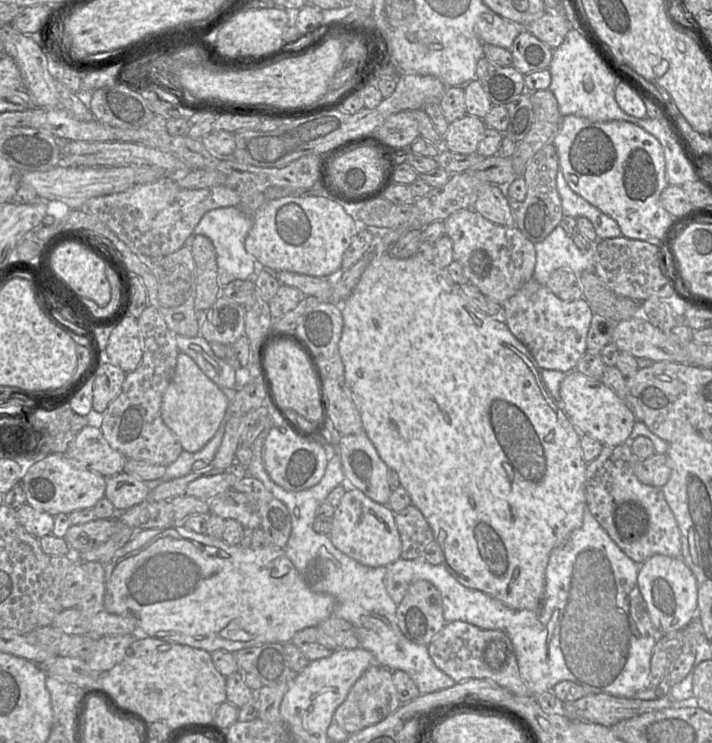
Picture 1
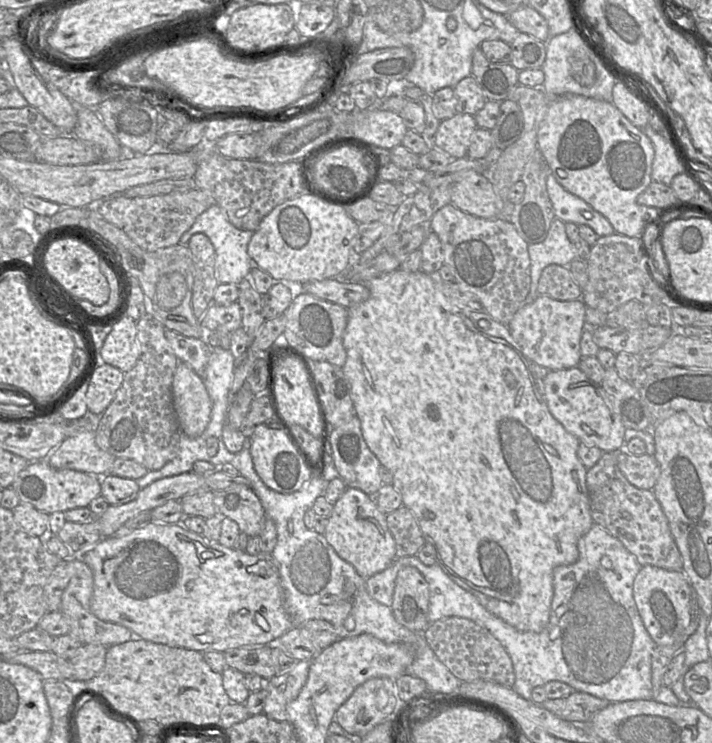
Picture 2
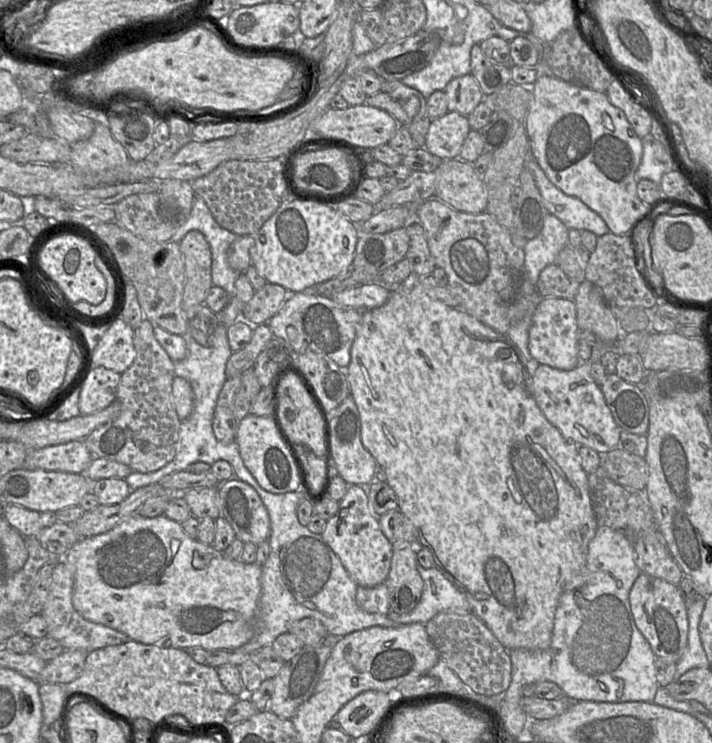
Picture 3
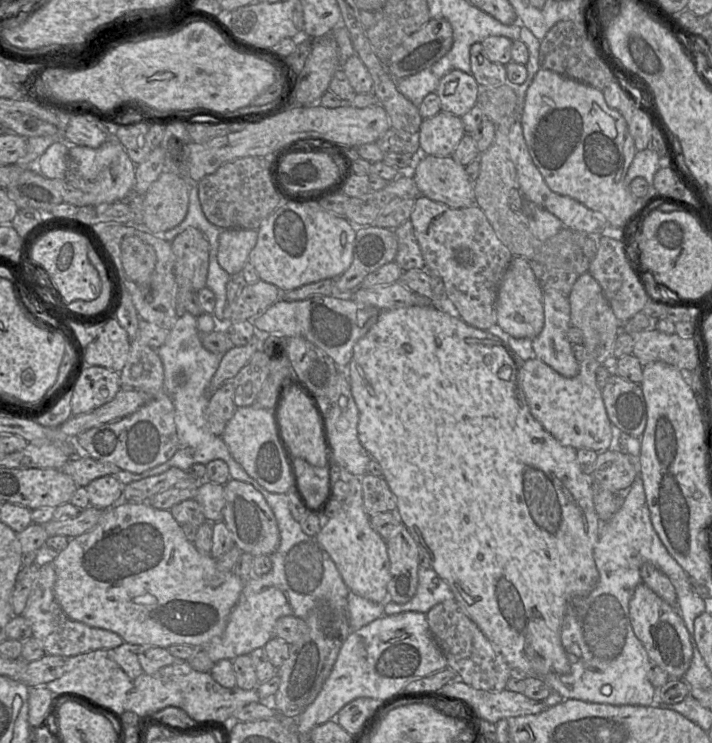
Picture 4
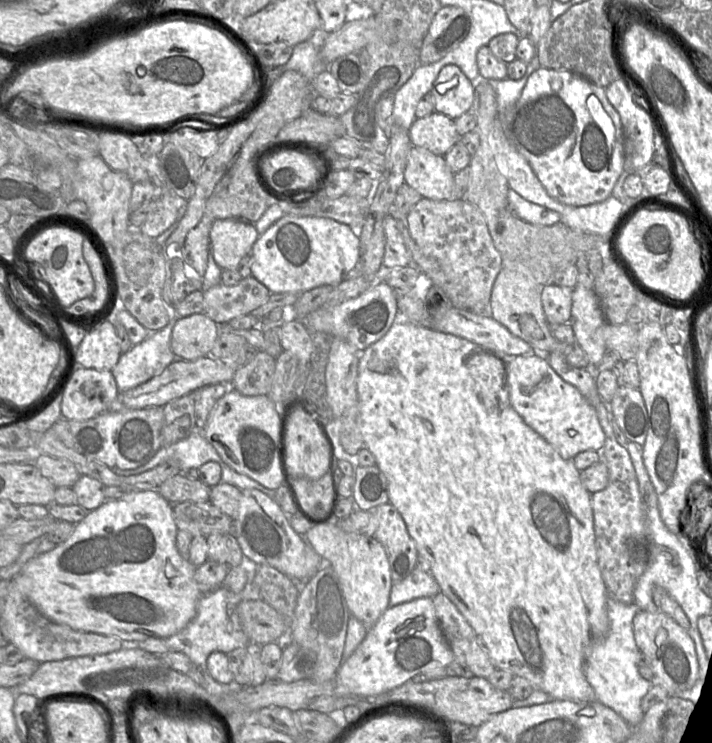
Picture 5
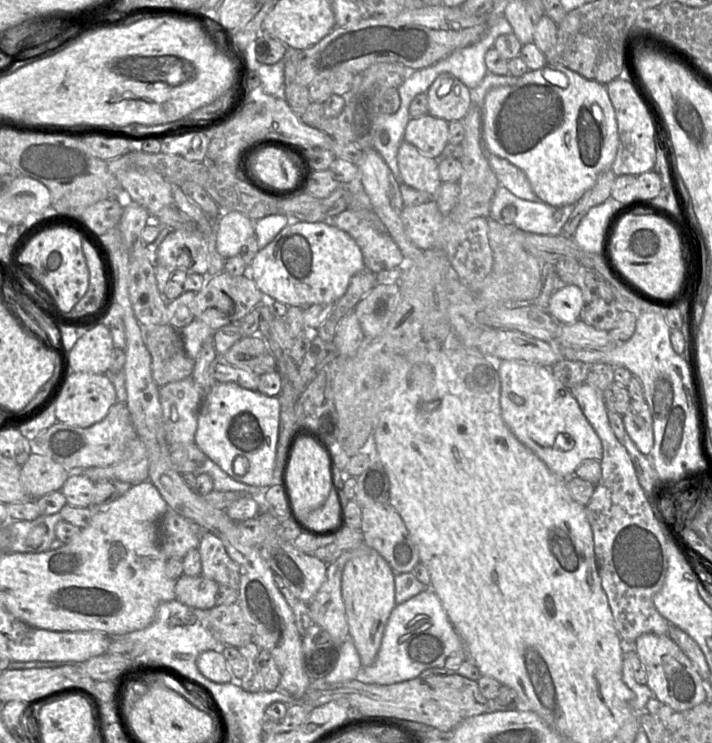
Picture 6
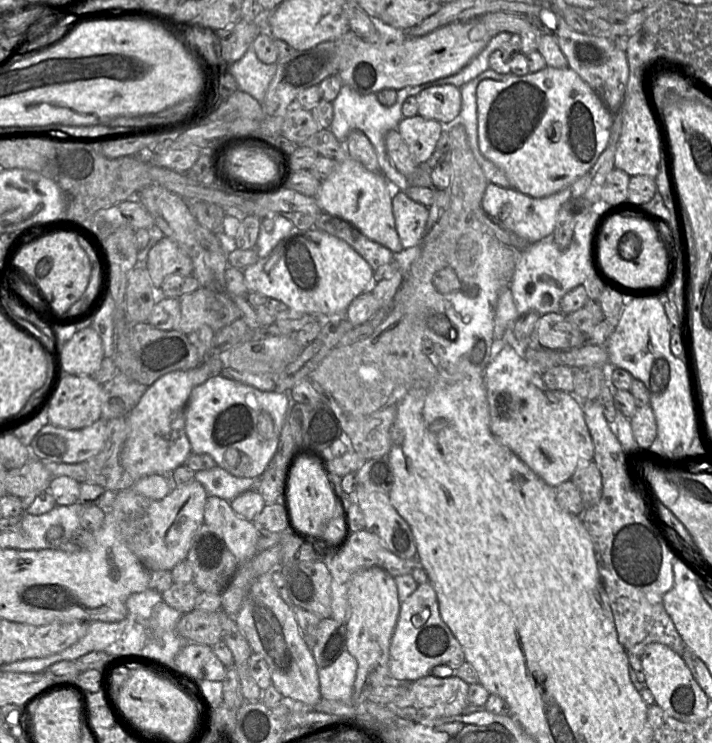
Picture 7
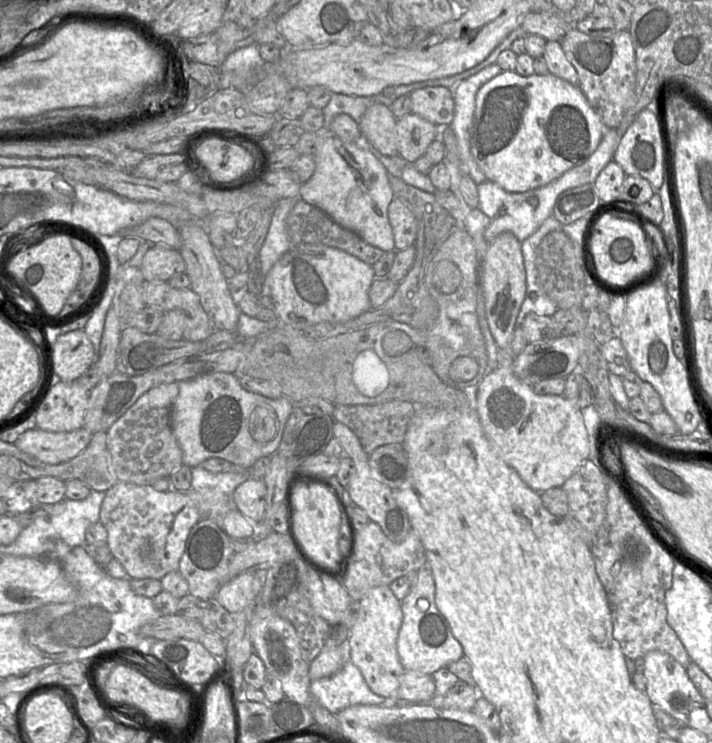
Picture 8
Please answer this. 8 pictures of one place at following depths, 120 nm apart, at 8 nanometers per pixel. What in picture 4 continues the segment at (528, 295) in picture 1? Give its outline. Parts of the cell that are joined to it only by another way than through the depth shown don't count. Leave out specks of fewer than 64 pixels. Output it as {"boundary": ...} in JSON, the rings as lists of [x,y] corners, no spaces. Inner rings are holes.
{"boundary":[[[555,289],[543,290],[543,307],[543,329],[532,340],[536,358],[564,377],[575,377],[579,372],[579,362],[567,338],[567,330],[571,326],[568,295]]]}

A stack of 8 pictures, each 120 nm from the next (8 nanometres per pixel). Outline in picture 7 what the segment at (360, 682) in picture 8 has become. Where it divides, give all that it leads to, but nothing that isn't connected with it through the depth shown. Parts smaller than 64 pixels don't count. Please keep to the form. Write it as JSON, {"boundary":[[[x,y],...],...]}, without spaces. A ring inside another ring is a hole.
{"boundary":[[[347,651],[328,667],[318,668],[321,697],[327,700],[350,703],[357,672],[357,661]]]}

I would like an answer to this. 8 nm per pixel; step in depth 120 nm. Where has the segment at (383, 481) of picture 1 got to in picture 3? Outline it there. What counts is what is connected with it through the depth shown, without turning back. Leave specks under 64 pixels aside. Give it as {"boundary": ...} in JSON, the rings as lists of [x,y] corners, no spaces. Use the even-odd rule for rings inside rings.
{"boundary":[[[351,395],[335,409],[327,411],[330,430],[331,457],[338,475],[349,485],[368,486],[373,482],[376,461],[361,441],[361,424],[358,409]]]}

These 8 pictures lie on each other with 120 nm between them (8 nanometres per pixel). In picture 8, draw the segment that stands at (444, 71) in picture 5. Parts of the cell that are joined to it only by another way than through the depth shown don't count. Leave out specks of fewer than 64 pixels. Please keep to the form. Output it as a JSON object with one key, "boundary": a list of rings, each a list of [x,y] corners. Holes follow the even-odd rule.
{"boundary":[[[438,86],[412,91],[409,95],[411,111],[440,129],[450,126],[454,118],[455,102],[452,89]]]}

